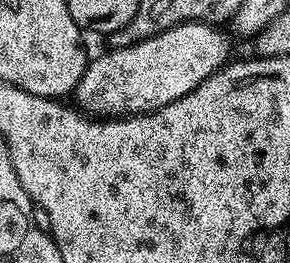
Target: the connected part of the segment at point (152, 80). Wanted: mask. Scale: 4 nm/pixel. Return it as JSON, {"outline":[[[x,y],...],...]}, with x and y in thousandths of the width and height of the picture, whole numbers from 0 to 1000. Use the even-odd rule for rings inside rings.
{"outline":[[[641,80],[552,133],[524,133],[524,148],[362,194],[300,243],[248,350],[266,411],[341,452],[390,452],[410,437],[521,430],[607,392],[607,376],[690,331],[717,285],[797,228],[797,144],[752,110],[762,106],[738,87]]]}

